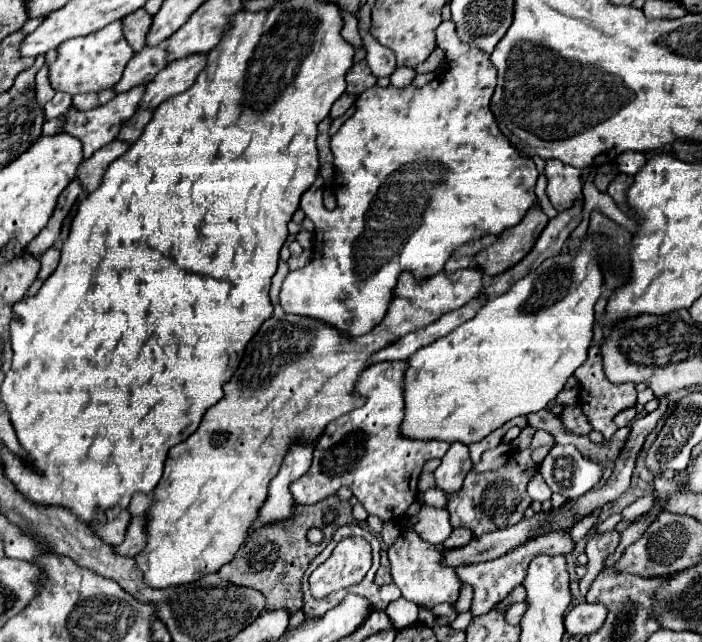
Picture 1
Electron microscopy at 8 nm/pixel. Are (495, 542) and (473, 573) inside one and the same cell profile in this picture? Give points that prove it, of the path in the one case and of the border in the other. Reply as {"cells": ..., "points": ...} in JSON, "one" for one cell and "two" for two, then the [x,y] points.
{"cells":"two","points":[[456,569],[468,564],[479,564],[500,558],[506,552],[525,544],[534,536]]}

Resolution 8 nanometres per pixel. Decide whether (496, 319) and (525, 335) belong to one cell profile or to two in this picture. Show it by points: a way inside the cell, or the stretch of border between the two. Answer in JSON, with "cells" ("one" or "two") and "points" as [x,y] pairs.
{"cells":"one","points":[[507,326]]}

